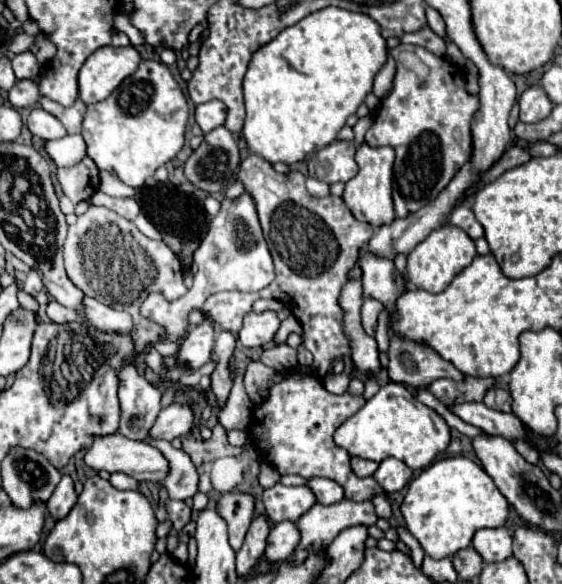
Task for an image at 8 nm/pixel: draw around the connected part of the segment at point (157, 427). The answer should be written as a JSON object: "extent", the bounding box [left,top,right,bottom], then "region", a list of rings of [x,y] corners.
{"extent":[149,404,193,440],"region":[[[171,404],[163,408],[149,430],[149,438],[153,440],[173,440],[185,436],[193,424],[193,410],[187,404]]]}

